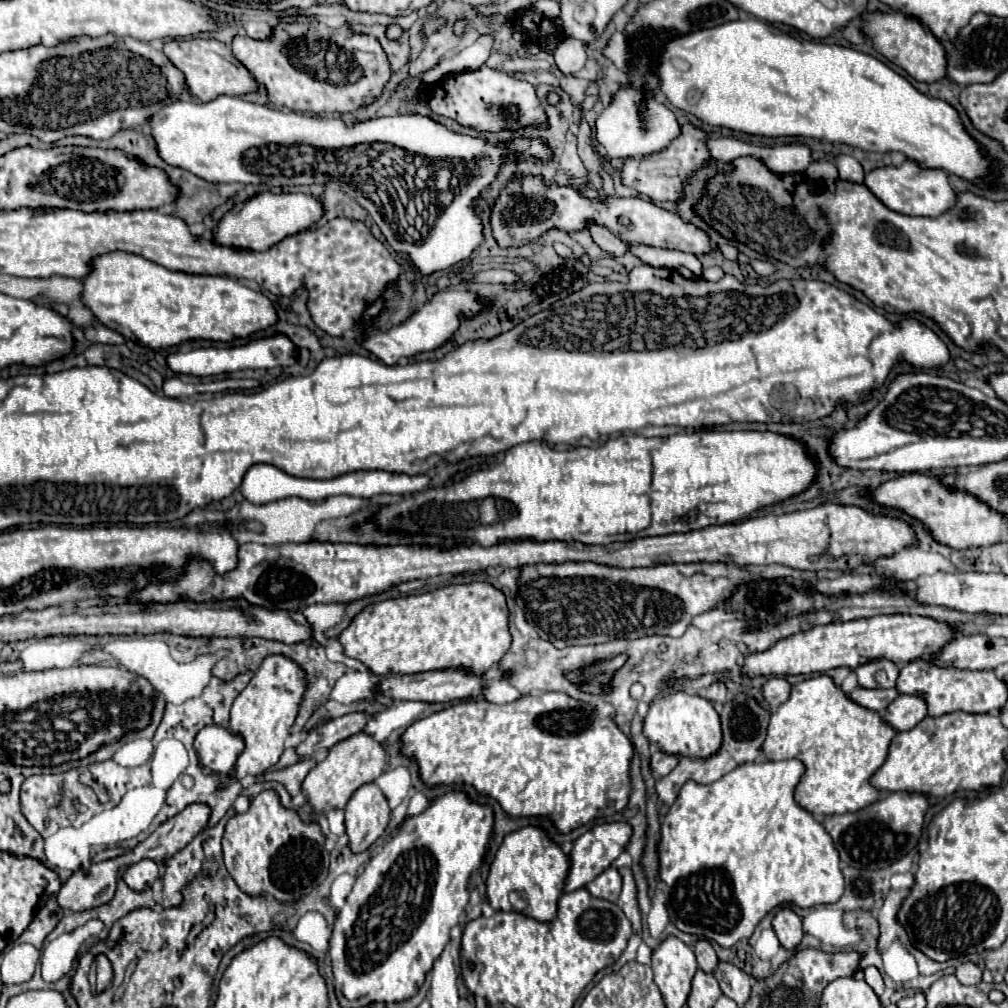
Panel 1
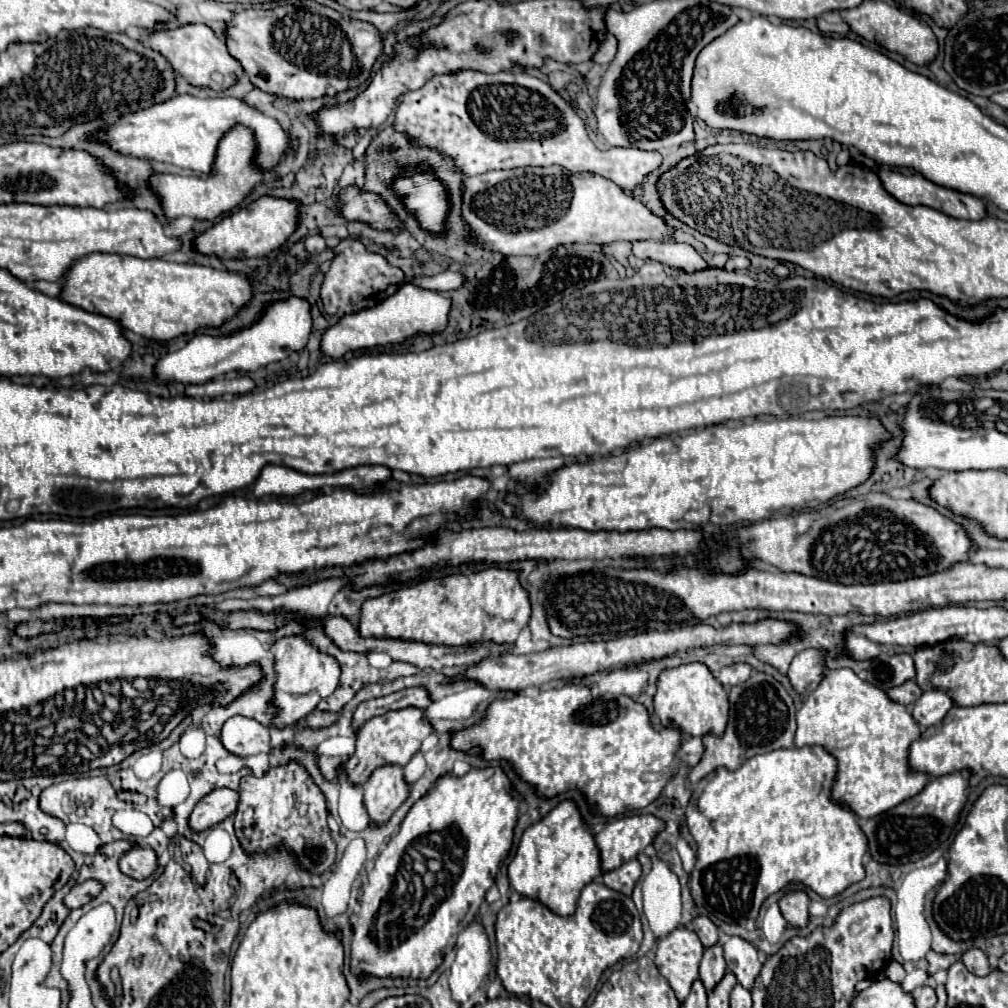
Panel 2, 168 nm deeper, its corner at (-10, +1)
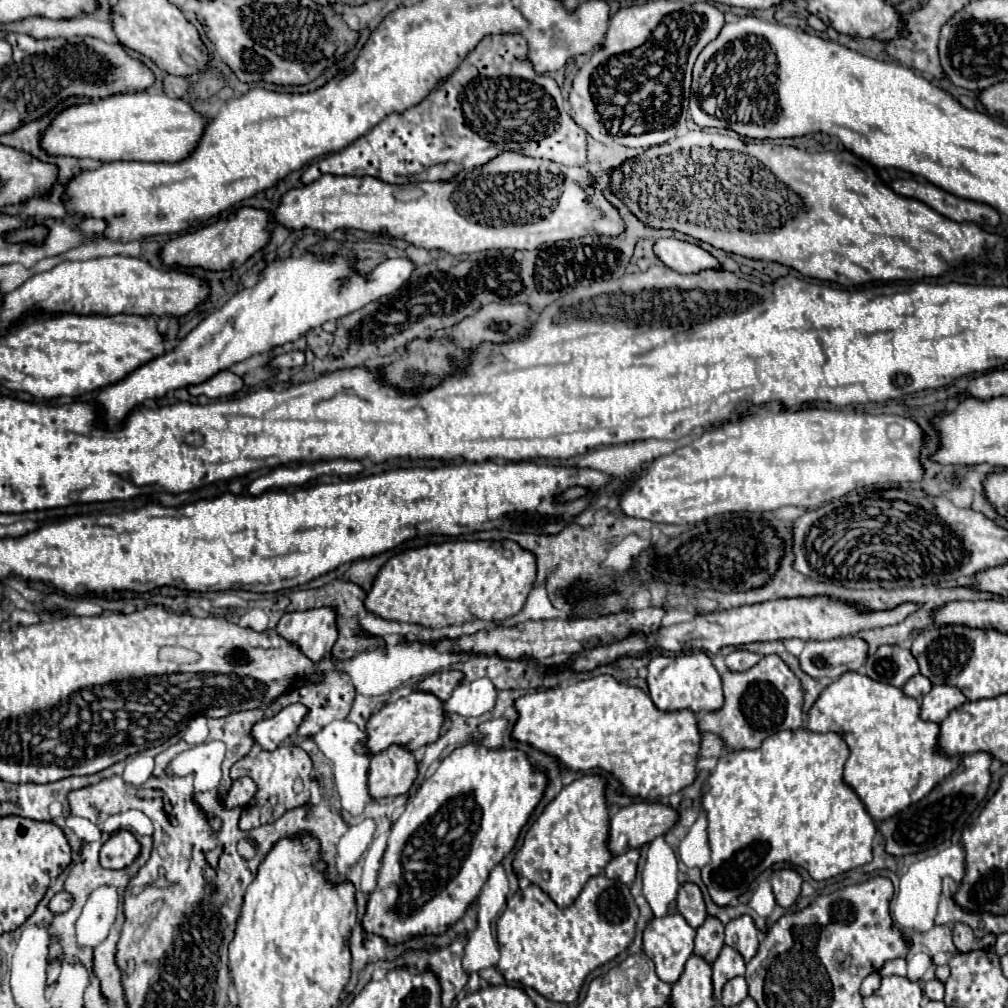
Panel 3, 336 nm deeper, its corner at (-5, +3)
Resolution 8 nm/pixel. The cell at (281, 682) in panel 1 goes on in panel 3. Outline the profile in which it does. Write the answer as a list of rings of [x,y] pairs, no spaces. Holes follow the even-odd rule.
[[[318,607],[284,613],[276,633],[298,645],[306,657],[320,663],[328,657],[338,639],[336,611],[332,607]]]

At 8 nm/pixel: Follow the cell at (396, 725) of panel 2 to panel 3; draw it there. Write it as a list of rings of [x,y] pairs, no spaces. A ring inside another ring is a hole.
[[[412,691],[406,697],[400,697],[394,703],[386,703],[380,711],[376,711],[368,725],[366,725],[366,733],[368,733],[368,749],[370,753],[380,753],[384,749],[388,749],[392,743],[404,745],[410,751],[416,751],[422,745],[434,743],[440,737],[442,725],[446,721],[446,713],[444,713],[444,703],[438,697],[432,697],[432,693],[420,693],[420,691]]]

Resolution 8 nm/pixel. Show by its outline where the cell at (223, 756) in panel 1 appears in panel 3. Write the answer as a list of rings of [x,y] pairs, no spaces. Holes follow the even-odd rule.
[[[302,703],[288,705],[274,717],[256,723],[252,729],[252,737],[262,749],[274,751],[278,745],[288,741],[290,735],[296,733],[296,729],[300,727],[300,723],[304,721],[306,715],[308,715],[306,705],[302,705]]]

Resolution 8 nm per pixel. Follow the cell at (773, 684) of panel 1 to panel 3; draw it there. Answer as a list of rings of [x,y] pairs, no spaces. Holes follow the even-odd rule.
[[[840,637],[840,639],[828,639],[828,641],[808,641],[804,651],[800,653],[800,667],[814,679],[830,677],[830,681],[836,681],[846,671],[858,671],[868,657],[868,643],[860,637]]]

